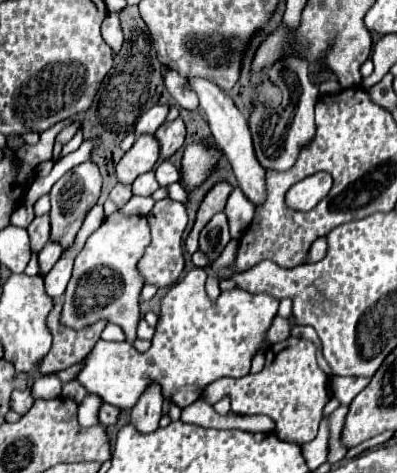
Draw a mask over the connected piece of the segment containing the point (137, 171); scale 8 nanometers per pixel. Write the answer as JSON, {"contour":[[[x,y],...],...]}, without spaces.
{"contour":[[[140,135],[132,149],[122,157],[116,167],[118,181],[132,185],[134,179],[142,173],[148,173],[160,159],[160,143],[154,135]]]}

